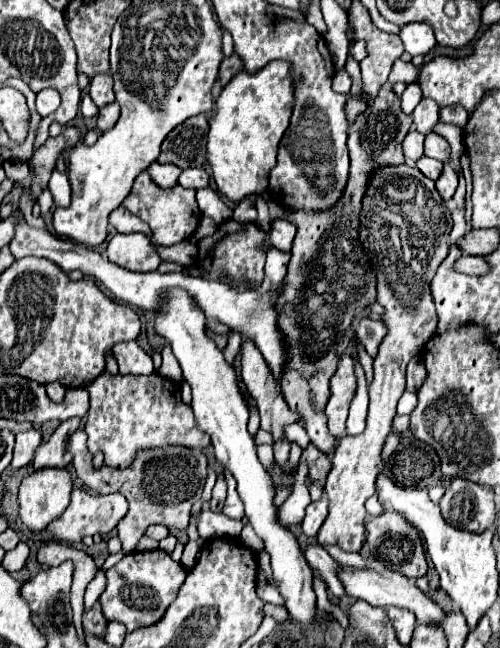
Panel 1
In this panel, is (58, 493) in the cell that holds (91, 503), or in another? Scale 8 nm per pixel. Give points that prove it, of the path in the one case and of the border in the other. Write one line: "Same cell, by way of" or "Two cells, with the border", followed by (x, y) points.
Two cells, with the border (46, 530), (53, 520), (59, 519), (59, 516), (63, 515), (63, 512), (65, 512), (69, 505), (72, 489), (74, 489)

